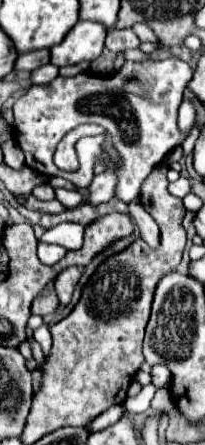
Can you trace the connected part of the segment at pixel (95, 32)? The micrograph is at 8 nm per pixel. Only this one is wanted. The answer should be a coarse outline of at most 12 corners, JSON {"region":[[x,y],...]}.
{"region":[[78,22],[50,62],[68,66],[96,60],[104,50],[106,26]]}

